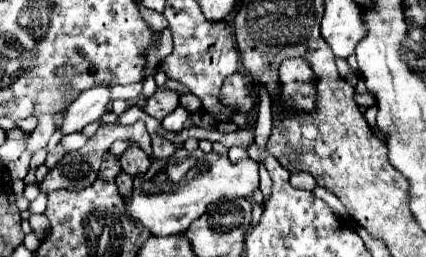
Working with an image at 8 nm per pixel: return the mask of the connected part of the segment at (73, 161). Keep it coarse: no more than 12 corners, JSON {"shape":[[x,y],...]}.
{"shape":[[145,122],[99,128],[89,144],[49,168],[43,194],[83,190],[115,140],[133,136],[151,158]]}

